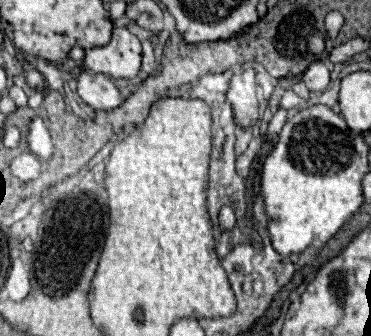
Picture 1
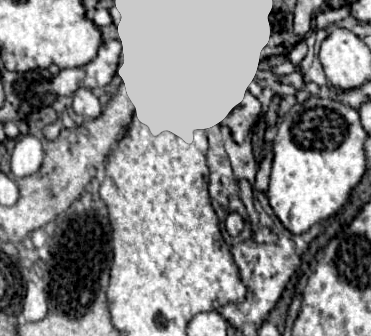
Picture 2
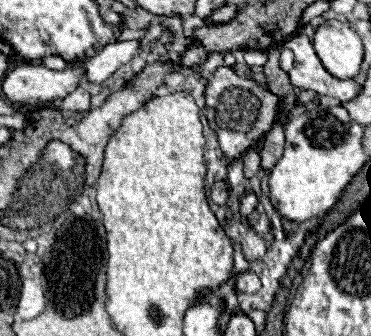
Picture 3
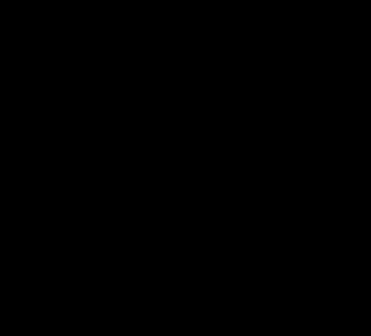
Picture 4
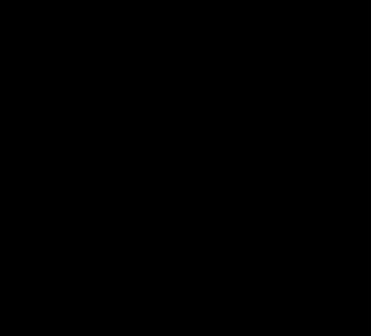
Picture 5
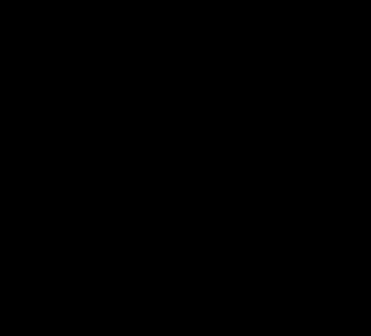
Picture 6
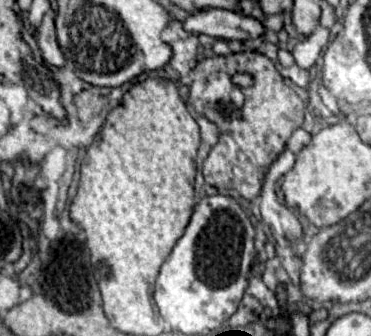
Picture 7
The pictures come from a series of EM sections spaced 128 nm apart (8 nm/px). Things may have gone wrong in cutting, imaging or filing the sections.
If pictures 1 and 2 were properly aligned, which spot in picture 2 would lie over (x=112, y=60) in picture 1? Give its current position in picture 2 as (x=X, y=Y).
(x=96, y=73)

